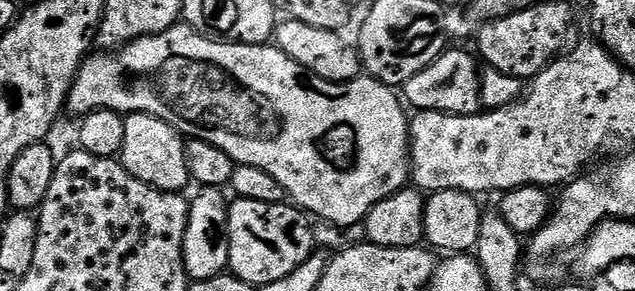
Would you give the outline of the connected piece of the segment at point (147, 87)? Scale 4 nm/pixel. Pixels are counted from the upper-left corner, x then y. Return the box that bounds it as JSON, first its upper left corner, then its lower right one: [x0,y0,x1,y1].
[66,23,410,227]

